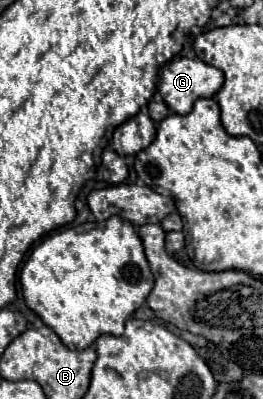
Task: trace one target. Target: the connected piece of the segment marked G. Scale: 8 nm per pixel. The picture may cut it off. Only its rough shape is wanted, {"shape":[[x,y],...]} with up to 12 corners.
{"shape":[[177,57],[161,67],[159,93],[187,115],[223,85],[221,69]]}

